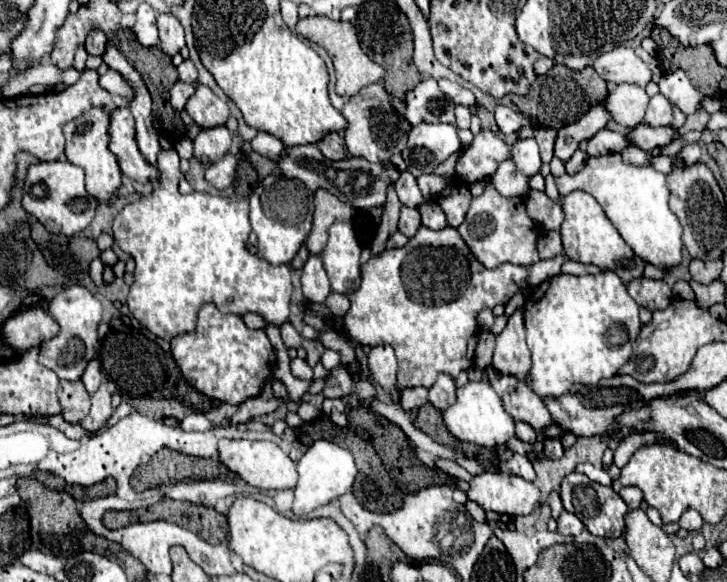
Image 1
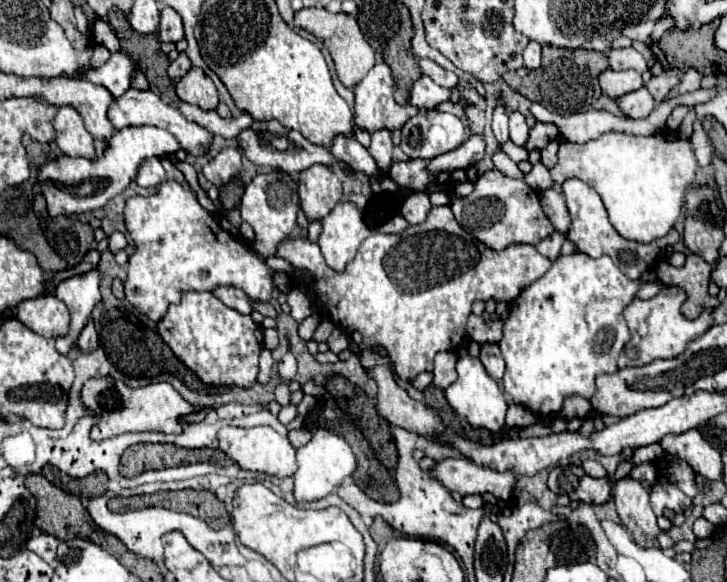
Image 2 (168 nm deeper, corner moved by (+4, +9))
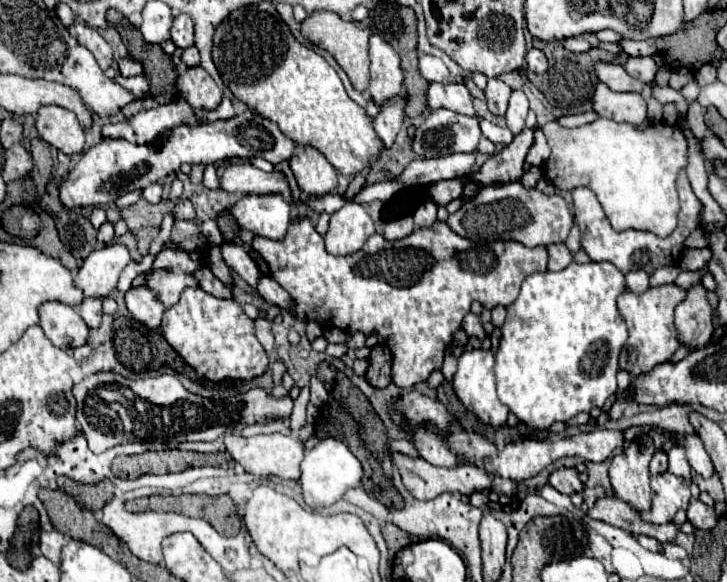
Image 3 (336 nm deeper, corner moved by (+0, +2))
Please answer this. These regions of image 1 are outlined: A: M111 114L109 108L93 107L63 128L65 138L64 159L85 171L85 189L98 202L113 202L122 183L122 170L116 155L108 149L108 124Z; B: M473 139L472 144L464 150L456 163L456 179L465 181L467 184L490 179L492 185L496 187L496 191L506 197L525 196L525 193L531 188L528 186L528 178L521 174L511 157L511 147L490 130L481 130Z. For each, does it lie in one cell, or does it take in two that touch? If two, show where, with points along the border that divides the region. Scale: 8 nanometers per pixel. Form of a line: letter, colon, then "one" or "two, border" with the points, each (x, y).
A: one
B: two, border (510, 157), (507, 156), (495, 168), (490, 179)

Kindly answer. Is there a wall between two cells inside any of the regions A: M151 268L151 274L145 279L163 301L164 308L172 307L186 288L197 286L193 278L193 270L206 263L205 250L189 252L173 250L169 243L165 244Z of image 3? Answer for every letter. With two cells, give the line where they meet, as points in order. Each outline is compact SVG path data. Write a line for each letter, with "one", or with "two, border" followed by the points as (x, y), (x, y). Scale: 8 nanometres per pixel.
A: one

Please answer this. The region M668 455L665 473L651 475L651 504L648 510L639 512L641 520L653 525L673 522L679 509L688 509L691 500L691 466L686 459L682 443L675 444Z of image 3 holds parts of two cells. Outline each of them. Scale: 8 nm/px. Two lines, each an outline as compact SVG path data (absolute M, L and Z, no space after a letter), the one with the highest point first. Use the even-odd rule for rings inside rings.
M682 443L675 444L670 451L667 451L668 455L668 469L670 473L675 473L684 478L687 484L691 483L691 466L686 459L685 449Z
M666 470L665 473L651 475L649 482L651 487L651 504L648 510L639 512L641 520L653 525L663 525L664 523L673 522L674 516L676 516L679 509L688 509L691 492L689 484L684 478Z

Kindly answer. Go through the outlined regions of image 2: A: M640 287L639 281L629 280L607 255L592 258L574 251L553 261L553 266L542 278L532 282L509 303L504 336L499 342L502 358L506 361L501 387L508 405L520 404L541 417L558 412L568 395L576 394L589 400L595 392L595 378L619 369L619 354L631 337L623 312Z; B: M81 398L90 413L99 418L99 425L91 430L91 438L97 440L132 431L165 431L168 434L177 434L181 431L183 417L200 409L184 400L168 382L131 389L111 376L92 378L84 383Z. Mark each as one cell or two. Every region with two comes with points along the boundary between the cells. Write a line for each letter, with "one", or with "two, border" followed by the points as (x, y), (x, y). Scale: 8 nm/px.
A: one
B: one

